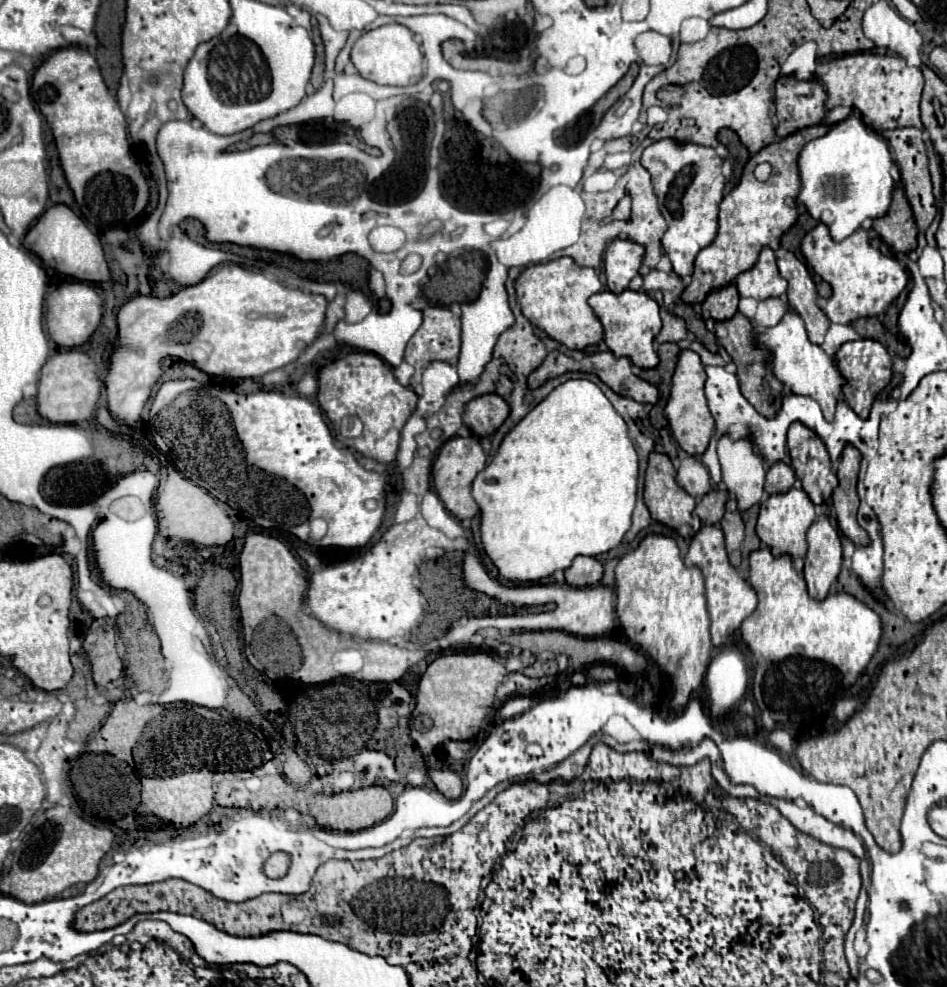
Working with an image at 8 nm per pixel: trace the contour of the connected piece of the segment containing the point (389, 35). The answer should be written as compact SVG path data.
M386 24L364 32L352 48L352 64L358 68L360 76L376 84L388 86L410 86L422 76L422 52L414 34L400 24Z

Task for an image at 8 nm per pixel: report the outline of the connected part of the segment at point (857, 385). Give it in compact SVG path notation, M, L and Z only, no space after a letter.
M860 338L860 340L852 340L852 342L844 342L838 352L836 352L836 364L838 370L844 378L844 398L846 402L852 406L852 410L860 416L860 418L868 418L870 414L870 406L874 402L874 398L878 396L878 392L882 392L890 378L892 378L892 356L888 354L888 350L878 342L878 340L870 340L870 338Z

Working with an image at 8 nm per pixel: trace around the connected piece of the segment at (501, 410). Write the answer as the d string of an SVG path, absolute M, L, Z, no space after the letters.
M498 394L478 396L464 406L464 424L472 430L474 436L490 436L510 414L508 404Z

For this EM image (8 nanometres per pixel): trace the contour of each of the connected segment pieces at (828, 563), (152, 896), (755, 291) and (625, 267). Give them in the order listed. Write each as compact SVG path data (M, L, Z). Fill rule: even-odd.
M820 514L808 528L808 554L804 558L804 578L812 598L828 596L842 566L842 542L836 526Z
M170 878L164 882L154 882L154 884L144 884L144 886L122 886L112 890L110 894L106 894L102 900L92 902L88 906L84 906L74 920L76 930L82 932L94 932L94 930L106 930L106 928L114 928L118 924L122 924L124 920L128 920L130 916L138 914L138 912L158 912L158 910L168 910L168 912L178 912L178 914L190 914L196 918L202 918L210 924L214 924L218 930L220 926L224 926L224 900L212 896L208 890L190 884L186 880L180 878Z
M764 248L752 270L746 270L736 278L740 296L752 296L756 300L778 298L786 292L786 280L780 278L776 266L776 254L772 248Z
M616 238L606 248L606 258L604 258L610 292L616 292L616 294L624 292L630 280L638 274L642 260L644 260L644 246L632 240Z

